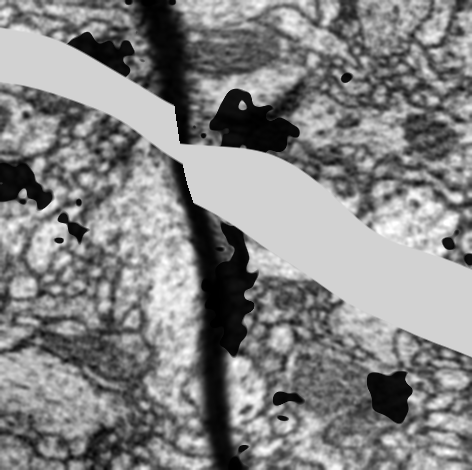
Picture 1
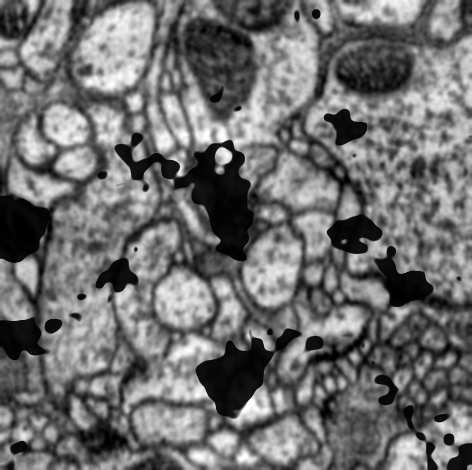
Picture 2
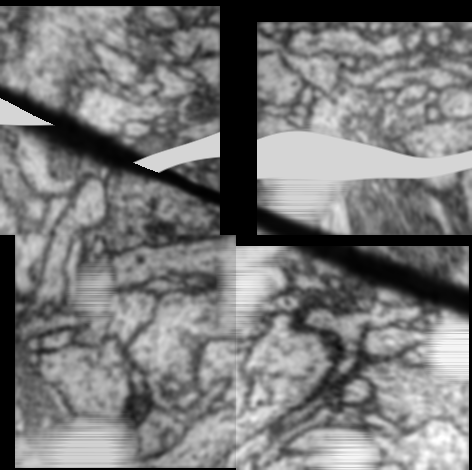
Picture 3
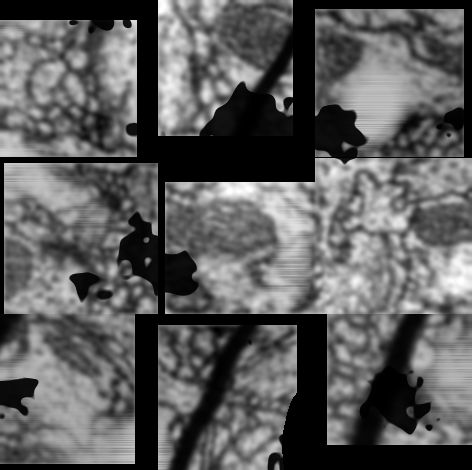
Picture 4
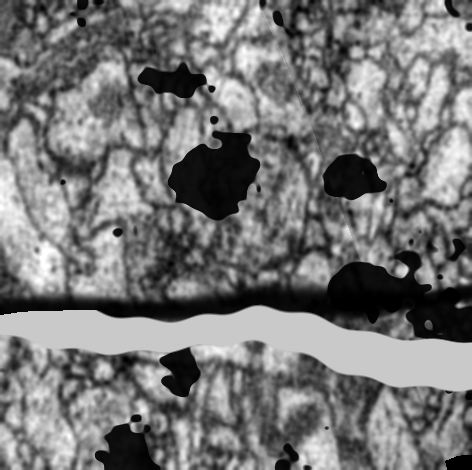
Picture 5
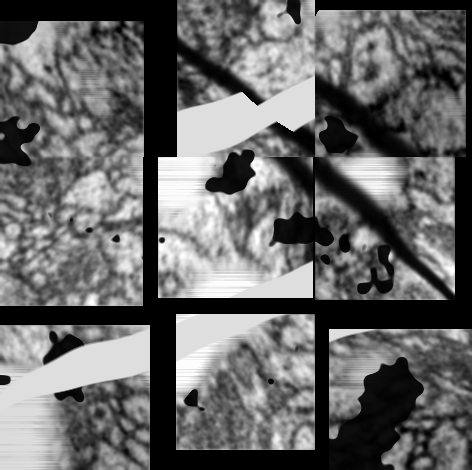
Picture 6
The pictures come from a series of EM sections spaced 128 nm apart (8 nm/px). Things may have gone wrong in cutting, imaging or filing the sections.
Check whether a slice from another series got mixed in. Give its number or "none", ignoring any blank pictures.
2

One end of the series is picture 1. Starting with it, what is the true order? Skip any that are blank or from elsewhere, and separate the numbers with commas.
1, 4, 3, 5, 6

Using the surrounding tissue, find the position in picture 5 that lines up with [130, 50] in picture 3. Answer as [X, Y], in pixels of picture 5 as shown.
[435, 91]

